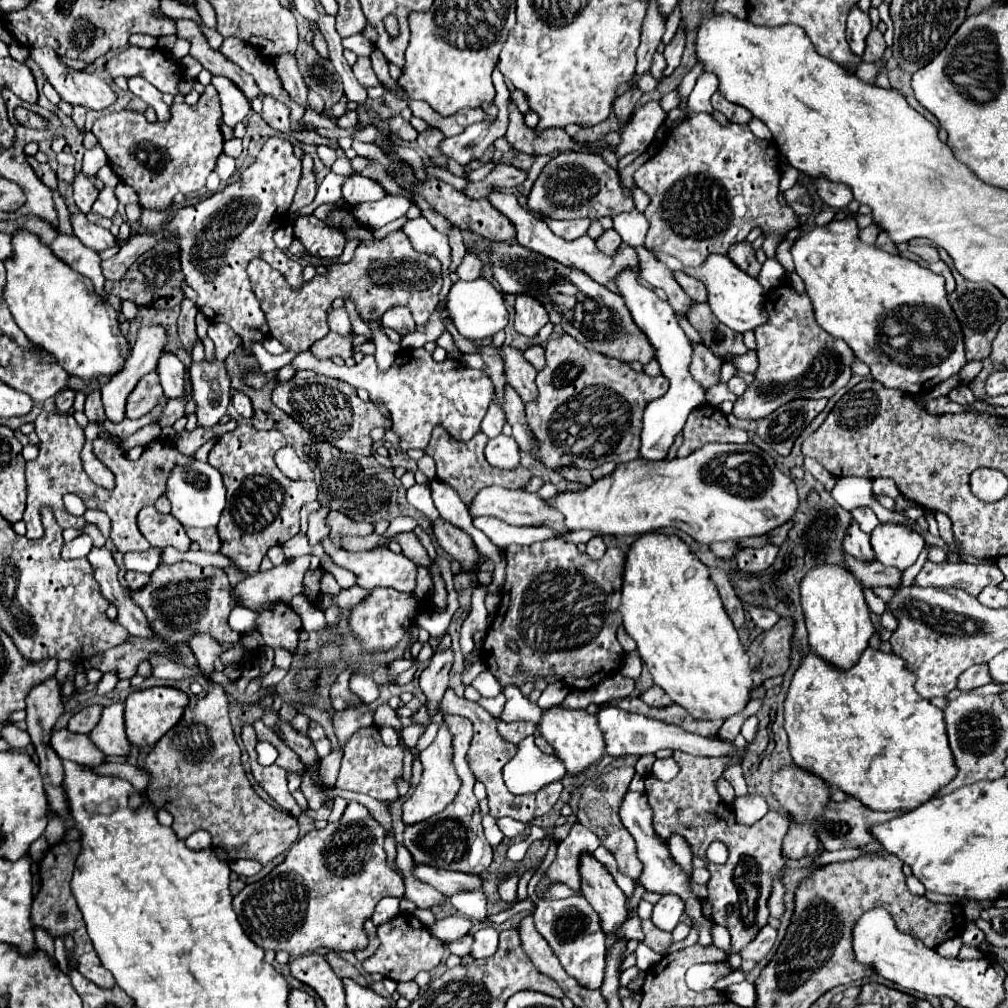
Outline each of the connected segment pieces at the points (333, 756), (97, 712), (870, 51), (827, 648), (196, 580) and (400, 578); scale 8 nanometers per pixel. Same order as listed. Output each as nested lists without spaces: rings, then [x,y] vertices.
[[[331,752],[327,758],[321,760],[321,766],[319,766],[319,778],[321,778],[321,784],[331,790],[335,786],[335,780],[337,780],[337,772],[339,772],[339,764],[341,764],[341,754],[343,752]]]
[[[99,704],[81,708],[77,714],[71,716],[69,730],[79,732],[79,734],[89,734],[97,726],[97,722],[101,718],[101,712],[103,712],[103,706],[99,706]]]
[[[873,28],[871,32],[869,32],[869,36],[867,36],[867,40],[865,40],[865,52],[863,52],[863,62],[875,62],[875,60],[879,60],[881,56],[883,56],[883,52],[885,52],[885,40],[883,40],[883,34],[877,30],[877,28]]]
[[[817,564],[801,580],[801,608],[809,632],[809,646],[823,660],[839,668],[849,668],[867,648],[875,628],[869,618],[869,606],[863,598],[863,586],[855,576],[837,564]]]
[[[175,562],[175,564],[159,564],[153,572],[151,572],[151,580],[139,588],[139,590],[131,590],[131,600],[143,610],[143,614],[147,616],[147,622],[151,626],[151,630],[155,632],[155,638],[133,638],[129,636],[127,642],[119,644],[117,648],[113,650],[107,650],[107,652],[101,652],[97,654],[97,658],[89,658],[89,662],[85,662],[85,668],[97,668],[101,672],[109,672],[109,670],[115,670],[119,674],[119,678],[133,678],[135,672],[137,672],[137,666],[139,662],[147,660],[149,656],[153,654],[165,654],[171,662],[177,662],[181,666],[197,666],[197,658],[193,656],[191,648],[189,648],[189,638],[195,636],[195,634],[211,634],[219,646],[223,648],[221,652],[221,662],[223,666],[245,666],[249,662],[253,662],[255,658],[261,656],[261,648],[257,650],[249,650],[243,646],[243,636],[235,630],[229,628],[227,624],[227,618],[229,618],[229,612],[233,610],[233,600],[231,600],[231,584],[229,584],[229,578],[227,574],[221,570],[221,568],[215,568],[215,566],[199,566],[199,564],[193,564],[193,562]]]
[[[329,536],[322,540],[322,546],[337,566],[347,568],[349,572],[353,572],[357,576],[357,584],[365,590],[371,590],[377,586],[395,588],[399,592],[413,592],[415,590],[415,564],[409,558],[405,558],[403,554],[393,554],[385,546],[377,546],[377,548],[367,550],[367,552],[349,552],[349,550],[331,545]]]

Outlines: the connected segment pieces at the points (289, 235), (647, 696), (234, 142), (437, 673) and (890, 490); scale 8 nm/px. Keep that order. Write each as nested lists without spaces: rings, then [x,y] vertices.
[[[287,224],[281,227],[275,232],[273,239],[278,248],[286,251],[294,240],[293,226],[291,224]]]
[[[651,686],[649,690],[645,690],[645,692],[641,694],[641,700],[643,700],[645,704],[657,706],[657,708],[671,704],[671,698],[669,698],[669,696],[665,694],[665,690],[661,690],[659,686]]]
[[[232,138],[224,142],[223,153],[237,159],[242,153],[242,140],[239,138]]]
[[[445,648],[433,654],[429,666],[419,676],[419,686],[429,698],[429,714],[439,712],[439,700],[447,690],[449,670],[453,666],[453,648]]]
[[[877,478],[873,482],[873,494],[885,494],[885,496],[895,498],[899,494],[899,488],[895,486],[895,482],[891,478]]]

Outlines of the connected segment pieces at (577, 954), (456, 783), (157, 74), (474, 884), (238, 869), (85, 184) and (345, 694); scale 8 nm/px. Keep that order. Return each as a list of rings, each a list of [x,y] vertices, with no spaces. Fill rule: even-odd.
[[[571,896],[565,900],[551,900],[551,902],[537,902],[537,908],[533,912],[535,916],[535,928],[541,936],[545,936],[545,940],[549,942],[549,946],[553,948],[553,952],[557,954],[557,958],[561,960],[565,972],[575,978],[581,986],[589,988],[589,990],[597,990],[603,982],[603,970],[605,970],[605,952],[607,952],[607,940],[605,934],[601,930],[597,912],[589,906],[589,902],[583,896]]]
[[[441,722],[437,738],[419,754],[419,760],[423,764],[421,782],[417,784],[411,798],[403,804],[403,822],[405,824],[421,822],[421,820],[429,818],[431,814],[445,810],[445,806],[455,798],[455,794],[461,786],[461,780],[459,780],[455,766],[453,766],[453,734],[449,732],[449,726],[445,722]]]
[[[129,46],[127,50],[107,60],[105,72],[111,78],[141,76],[147,82],[151,82],[157,90],[169,92],[173,96],[179,94],[179,82],[183,78],[183,70],[179,68],[179,64],[169,60],[169,52],[161,48],[145,50]]]
[[[415,866],[415,876],[439,890],[443,896],[451,898],[457,892],[463,890],[477,890],[483,886],[483,878],[479,874],[465,874],[465,872],[447,872],[447,870],[435,870],[429,866]]]
[[[241,858],[241,860],[237,860],[237,862],[229,862],[229,868],[231,868],[231,872],[249,878],[249,876],[257,874],[263,866],[261,866],[259,862],[255,862],[255,860],[245,860],[245,858]]]
[[[79,172],[77,178],[75,178],[75,182],[73,182],[73,188],[75,188],[75,204],[79,206],[81,212],[87,214],[91,210],[91,204],[99,196],[97,186],[93,184],[91,178],[87,178],[83,172]]]
[[[345,670],[339,674],[339,678],[335,680],[335,684],[331,686],[331,702],[333,702],[333,708],[337,712],[341,710],[347,710],[347,708],[355,708],[361,704],[361,698],[357,694],[351,692],[349,688],[349,680],[353,676],[355,670]]]

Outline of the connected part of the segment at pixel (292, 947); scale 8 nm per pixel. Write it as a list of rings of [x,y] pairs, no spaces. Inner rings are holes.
[[[349,802],[341,820],[305,834],[271,874],[247,884],[233,898],[247,936],[263,950],[285,950],[291,958],[323,948],[347,952],[365,948],[363,922],[371,918],[375,904],[385,896],[403,894],[403,880],[387,862],[383,838],[385,828],[371,812],[359,802]]]

